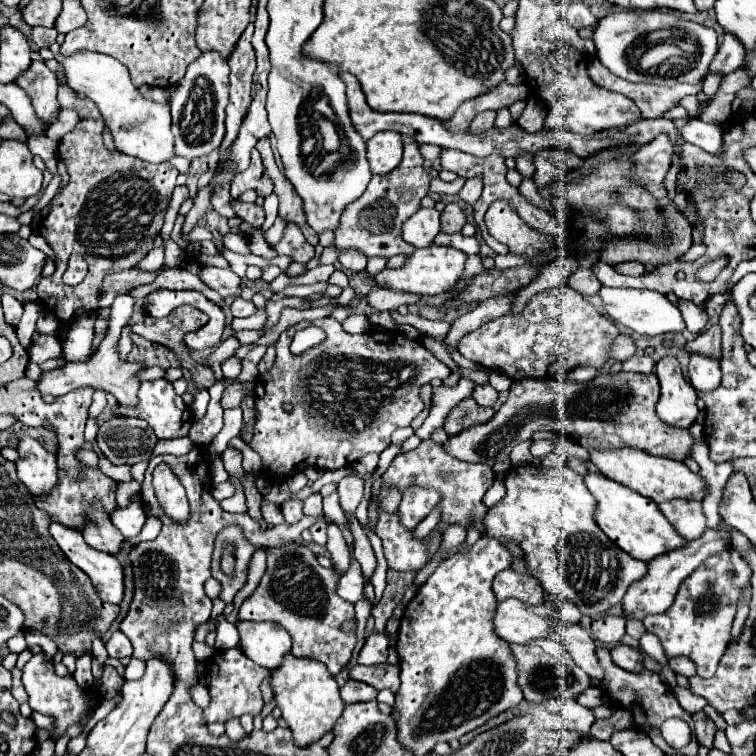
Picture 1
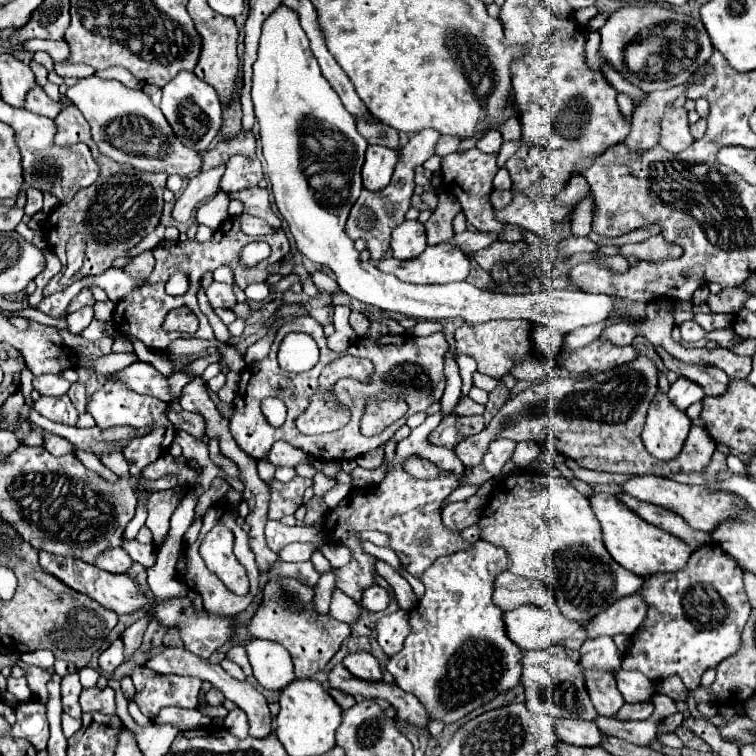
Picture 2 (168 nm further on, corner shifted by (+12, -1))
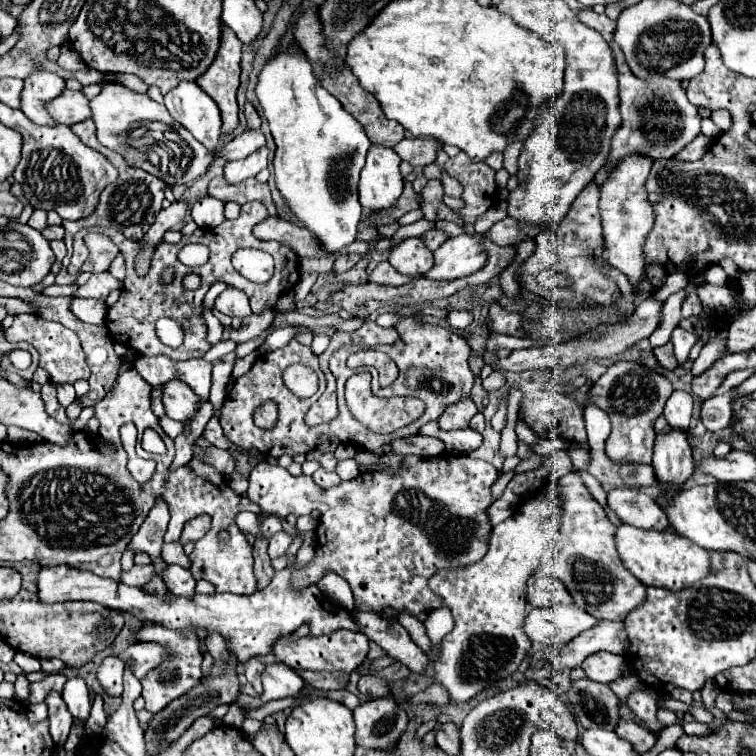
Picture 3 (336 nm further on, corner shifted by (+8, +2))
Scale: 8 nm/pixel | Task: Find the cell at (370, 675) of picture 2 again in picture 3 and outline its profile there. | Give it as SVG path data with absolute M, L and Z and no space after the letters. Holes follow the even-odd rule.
M362 675L360 681L358 681L358 691L360 693L368 693L368 695L378 699L378 697L384 697L390 689L388 689L384 679L374 677L374 675Z

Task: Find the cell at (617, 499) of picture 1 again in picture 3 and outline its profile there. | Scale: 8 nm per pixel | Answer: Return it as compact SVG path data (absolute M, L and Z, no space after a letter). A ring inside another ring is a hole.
M632 525L616 527L616 549L624 563L624 567L640 579L644 585L666 587L672 591L680 591L698 579L706 577L710 571L710 559L704 549L700 549L694 541L680 537L674 531L642 531Z

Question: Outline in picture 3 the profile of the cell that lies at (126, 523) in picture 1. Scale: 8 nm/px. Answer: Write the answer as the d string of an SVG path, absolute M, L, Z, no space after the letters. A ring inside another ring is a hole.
M166 563L162 573L156 573L160 577L160 581L166 585L166 589L170 589L174 595L182 595L182 597L192 597L194 595L194 577L188 569L174 565L174 563Z

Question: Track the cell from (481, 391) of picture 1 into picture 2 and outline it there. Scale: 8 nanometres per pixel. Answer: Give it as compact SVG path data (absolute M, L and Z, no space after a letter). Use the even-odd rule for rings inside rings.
M460 396L458 404L454 408L454 414L456 416L474 416L474 414L482 414L482 412L484 412L484 406L482 404L476 404L468 396Z

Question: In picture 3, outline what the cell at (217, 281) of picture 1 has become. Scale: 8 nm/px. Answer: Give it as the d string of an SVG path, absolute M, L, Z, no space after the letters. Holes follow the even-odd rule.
M226 287L226 289L216 297L214 307L216 307L218 311L222 311L224 315L230 315L230 317L246 317L246 315L250 315L248 297L244 297L244 291L232 289L232 287Z

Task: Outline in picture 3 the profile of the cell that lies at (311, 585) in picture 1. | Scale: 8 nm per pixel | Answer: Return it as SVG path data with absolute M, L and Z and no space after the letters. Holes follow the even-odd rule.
M338 629L336 633L328 633L324 637L300 637L290 641L290 637L280 637L276 645L272 645L272 653L278 657L278 661L292 665L296 671L346 671L352 673L366 657L368 653L368 637L364 633L356 631L350 633L350 629Z

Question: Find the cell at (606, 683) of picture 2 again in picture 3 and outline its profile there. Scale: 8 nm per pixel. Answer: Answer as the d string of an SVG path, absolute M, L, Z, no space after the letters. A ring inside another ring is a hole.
M620 721L620 725L616 725L616 733L622 739L628 739L636 747L638 753L644 753L644 751L652 749L654 743L656 743L656 735L652 731L644 729L638 723L632 723L632 721Z

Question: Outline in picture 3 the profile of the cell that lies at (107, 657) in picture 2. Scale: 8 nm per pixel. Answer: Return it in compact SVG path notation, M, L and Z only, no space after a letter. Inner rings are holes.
M116 655L106 657L98 667L98 681L108 695L122 695L122 671L124 663Z

